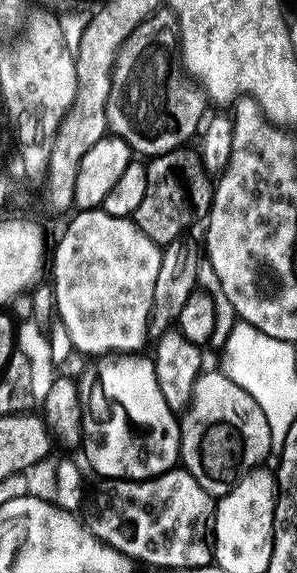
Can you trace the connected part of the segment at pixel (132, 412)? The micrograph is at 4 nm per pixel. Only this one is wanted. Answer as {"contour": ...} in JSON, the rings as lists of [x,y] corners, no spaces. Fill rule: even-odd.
{"contour":[[[109,354],[100,361],[97,368],[97,377],[87,392],[87,411],[83,416],[83,453],[89,459],[89,464],[98,472],[98,477],[110,480],[149,480],[152,476],[158,476],[164,472],[170,472],[172,468],[178,467],[181,454],[181,425],[178,413],[171,410],[167,404],[167,398],[163,398],[163,390],[159,390],[159,378],[155,374],[155,366],[152,359],[145,354]]]}

